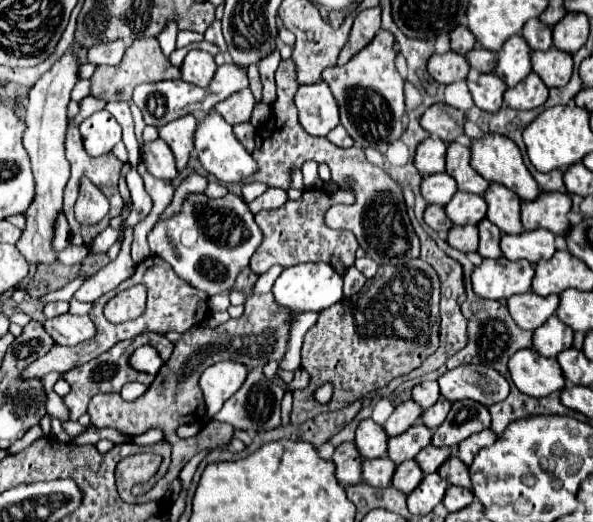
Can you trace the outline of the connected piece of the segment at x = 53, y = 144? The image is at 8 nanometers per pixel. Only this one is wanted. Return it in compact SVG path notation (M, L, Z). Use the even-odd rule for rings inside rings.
M71 50L65 52L63 58L59 58L51 70L47 70L37 84L31 88L27 98L27 114L25 114L25 132L23 132L23 146L31 158L31 168L35 176L35 200L27 208L25 218L27 226L21 232L21 238L17 242L19 252L27 258L27 262L33 264L49 264L55 262L55 250L51 248L53 238L53 222L61 210L63 200L63 188L69 180L69 162L65 158L65 130L67 130L67 104L69 94L75 86L77 78L77 60L71 54Z

